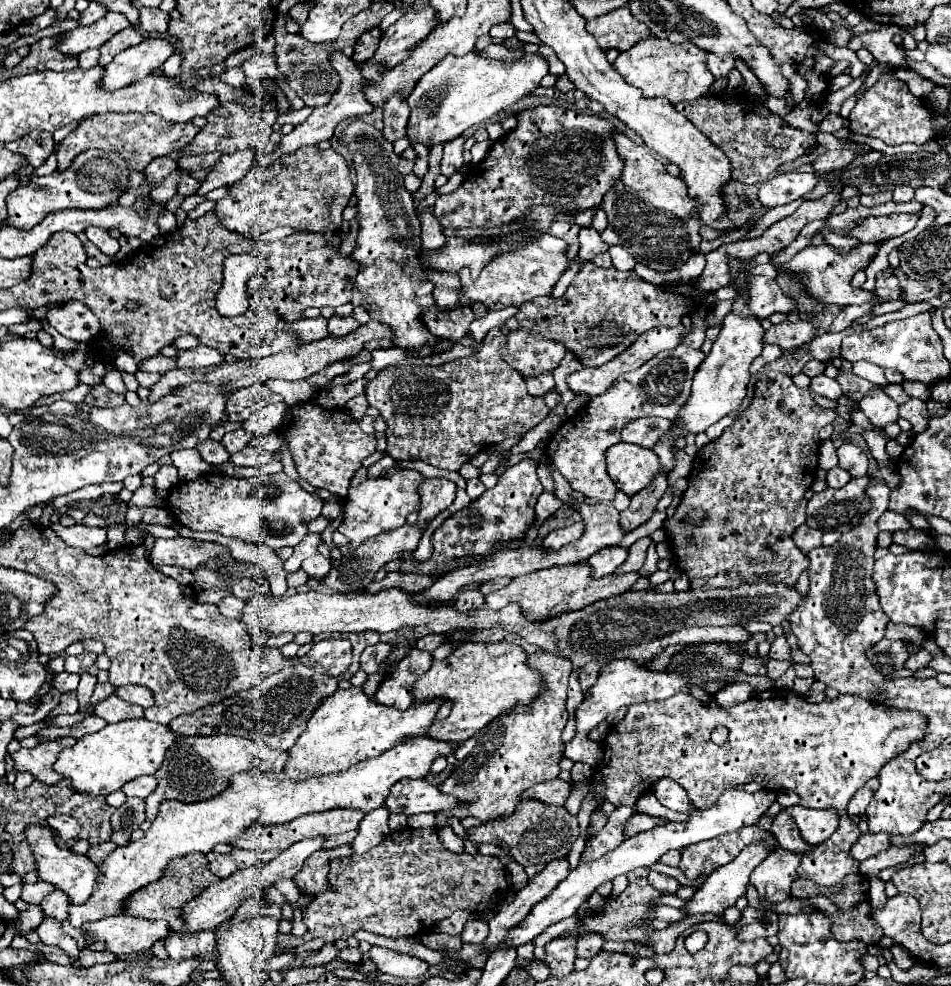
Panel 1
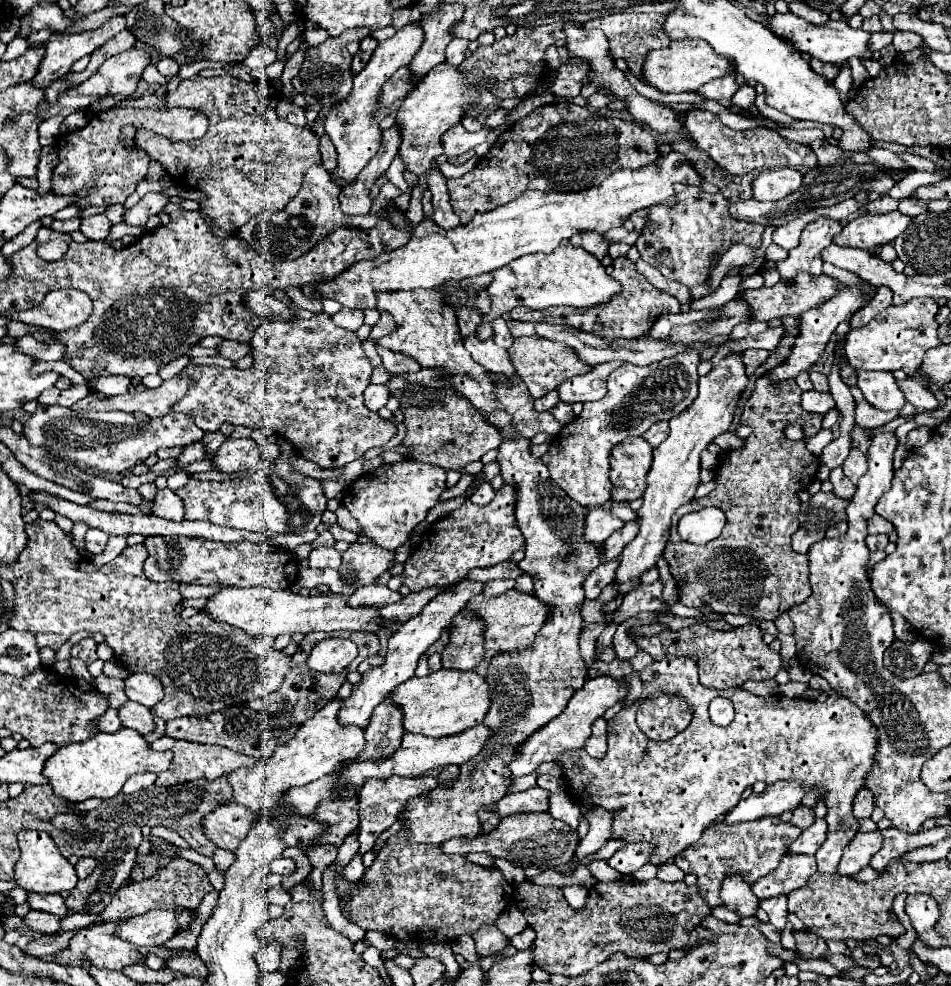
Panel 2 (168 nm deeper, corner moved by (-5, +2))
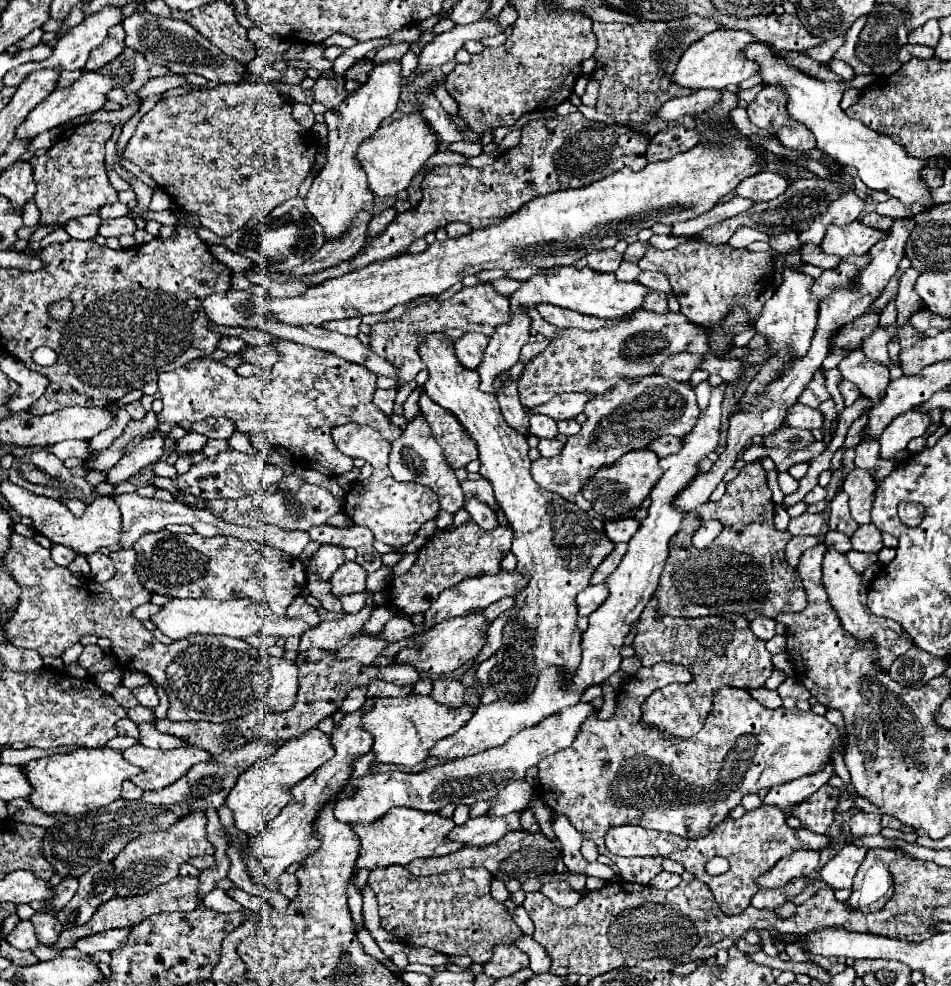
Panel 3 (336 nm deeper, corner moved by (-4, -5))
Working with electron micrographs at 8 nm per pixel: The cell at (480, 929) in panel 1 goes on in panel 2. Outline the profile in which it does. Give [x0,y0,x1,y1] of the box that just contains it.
[473,924,511,958]

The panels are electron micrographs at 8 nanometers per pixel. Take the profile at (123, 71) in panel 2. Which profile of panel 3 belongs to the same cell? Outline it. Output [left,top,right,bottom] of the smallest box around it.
[16,71,120,139]

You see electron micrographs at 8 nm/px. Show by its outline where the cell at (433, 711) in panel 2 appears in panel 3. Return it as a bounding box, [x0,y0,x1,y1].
[362,695,476,765]

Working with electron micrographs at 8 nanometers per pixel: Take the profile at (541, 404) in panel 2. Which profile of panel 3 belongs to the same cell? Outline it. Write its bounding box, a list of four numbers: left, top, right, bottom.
[528,413,558,439]

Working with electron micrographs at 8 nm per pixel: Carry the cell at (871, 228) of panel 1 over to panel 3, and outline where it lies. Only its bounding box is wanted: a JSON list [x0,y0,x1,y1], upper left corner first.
[822,221,888,259]

